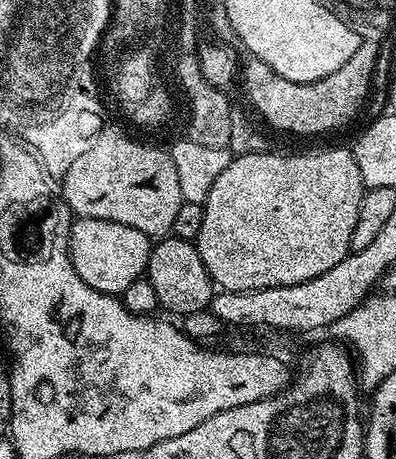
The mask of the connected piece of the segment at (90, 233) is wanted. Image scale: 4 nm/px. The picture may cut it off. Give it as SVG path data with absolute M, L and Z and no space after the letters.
M77 218L68 234L68 256L74 265L74 273L78 273L90 289L120 297L128 286L147 272L152 244L153 240L146 233L130 229L130 225Z

